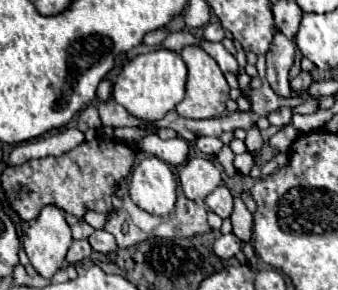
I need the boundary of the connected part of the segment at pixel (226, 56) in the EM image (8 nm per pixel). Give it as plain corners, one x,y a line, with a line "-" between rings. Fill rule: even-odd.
202,40
202,48
206,52
212,52
214,60
220,64
222,72
238,72
238,62
236,58
222,46
222,42
208,42
208,40

